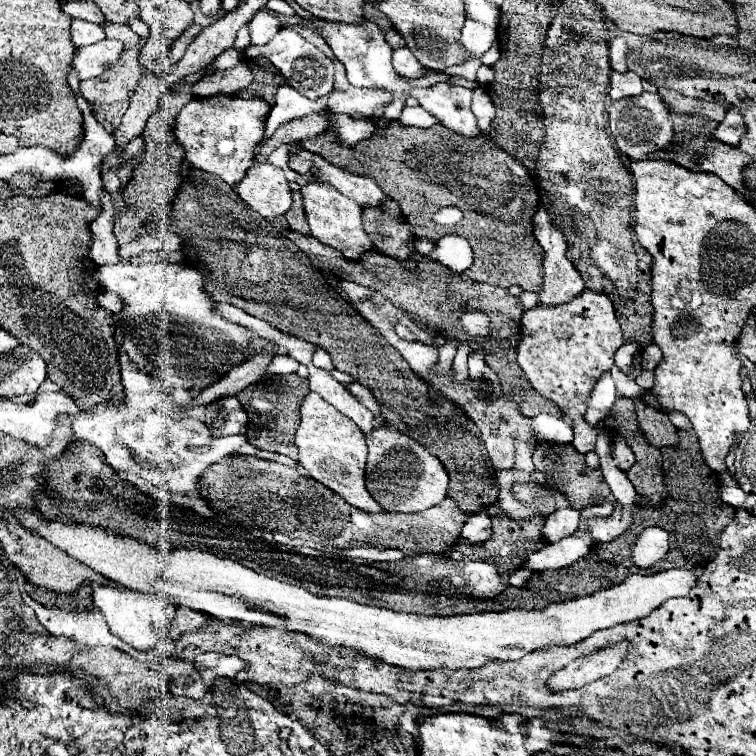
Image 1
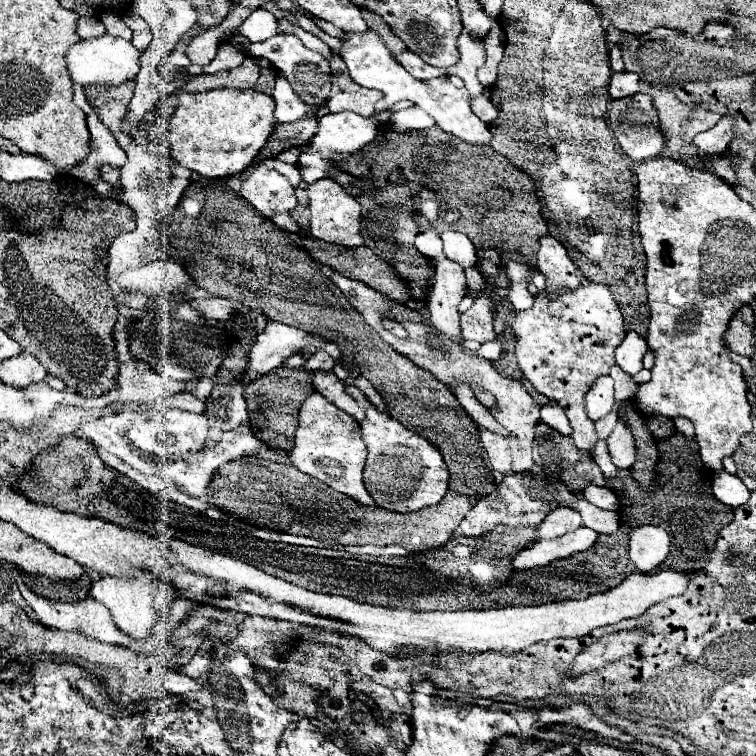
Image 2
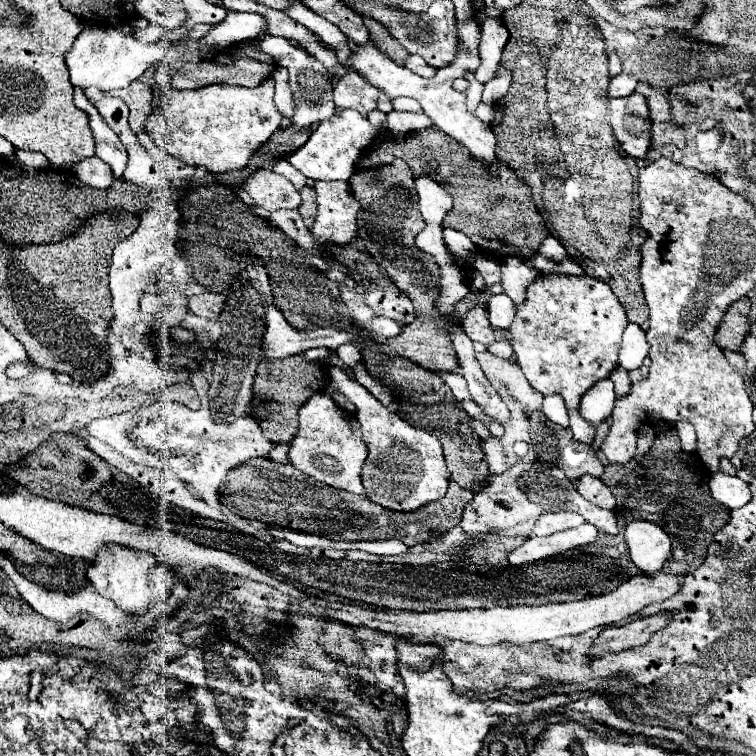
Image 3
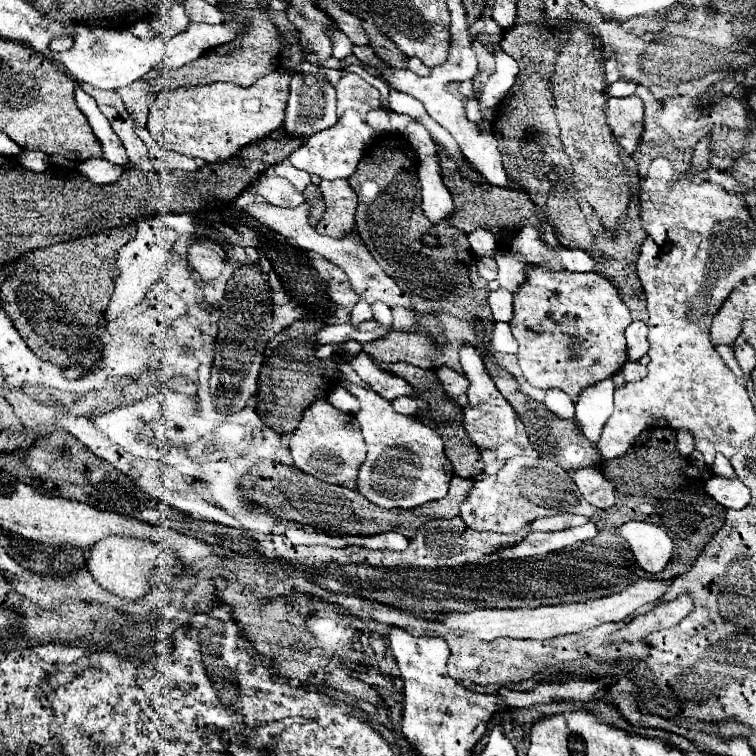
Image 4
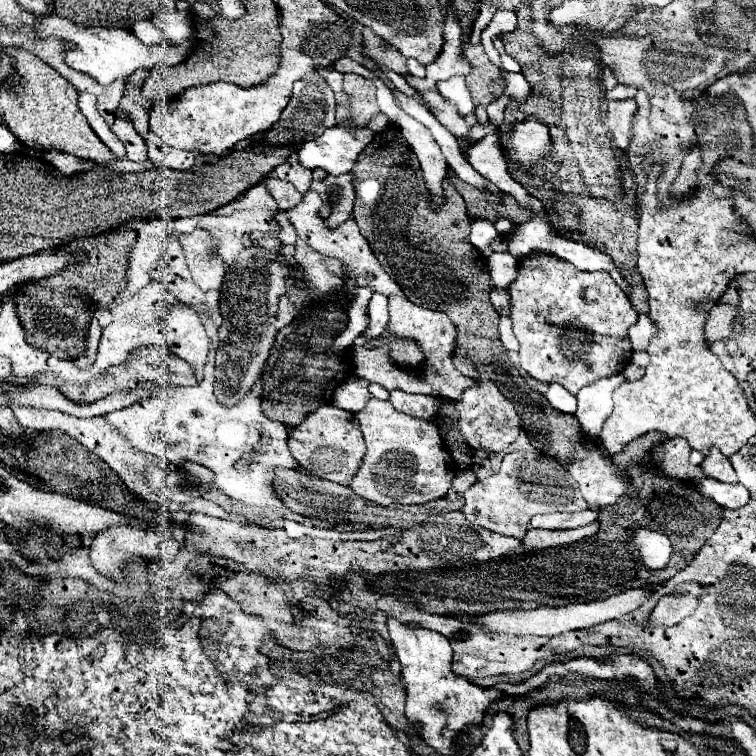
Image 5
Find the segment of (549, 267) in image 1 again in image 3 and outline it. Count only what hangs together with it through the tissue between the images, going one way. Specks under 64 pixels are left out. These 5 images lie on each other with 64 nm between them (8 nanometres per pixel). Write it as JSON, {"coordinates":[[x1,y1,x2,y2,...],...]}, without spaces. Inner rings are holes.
{"coordinates":[[554,236,544,238,544,242,542,242,542,246,538,248,538,252,540,252,540,256,544,256,544,258,548,258,548,260,554,260,554,262,562,262,562,260,568,258,566,248,564,248]]}

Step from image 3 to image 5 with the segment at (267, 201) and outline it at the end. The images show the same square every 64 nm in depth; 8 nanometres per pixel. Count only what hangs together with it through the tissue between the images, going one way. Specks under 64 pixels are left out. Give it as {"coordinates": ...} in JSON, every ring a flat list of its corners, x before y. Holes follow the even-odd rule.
{"coordinates":[[266,178,262,184,268,188,270,196,276,200,276,204,278,204,280,210,294,208,294,206,298,206,300,200,302,200,302,194,300,194,290,182,286,182,286,180]]}

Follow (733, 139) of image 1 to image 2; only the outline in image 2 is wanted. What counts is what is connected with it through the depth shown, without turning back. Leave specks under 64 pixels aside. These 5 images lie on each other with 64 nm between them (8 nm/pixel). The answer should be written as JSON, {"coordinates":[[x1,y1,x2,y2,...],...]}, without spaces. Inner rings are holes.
{"coordinates":[[722,116,722,120,712,128,712,130,706,130,706,132,700,132,696,134,694,138,694,144,698,146,700,154,702,156,716,156,716,154,722,154,728,150,728,144,732,142,732,136,734,136,734,118,732,116]]}

